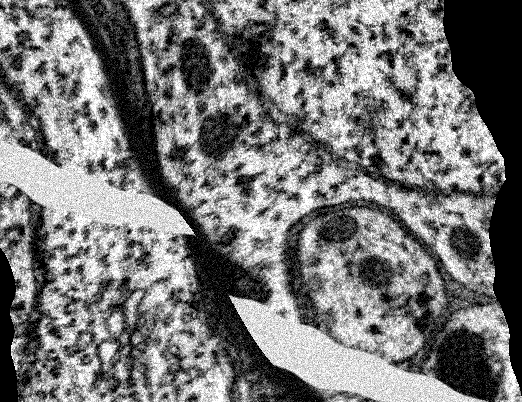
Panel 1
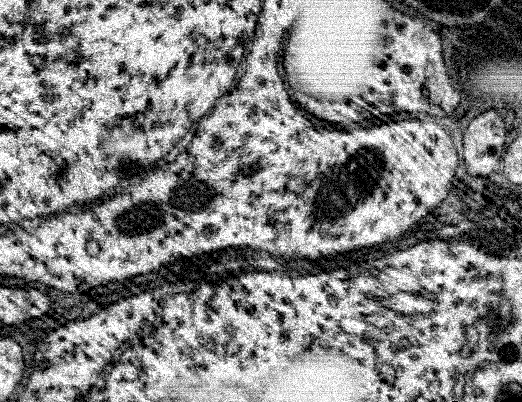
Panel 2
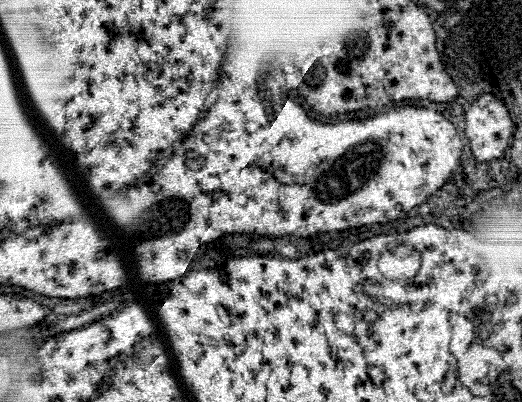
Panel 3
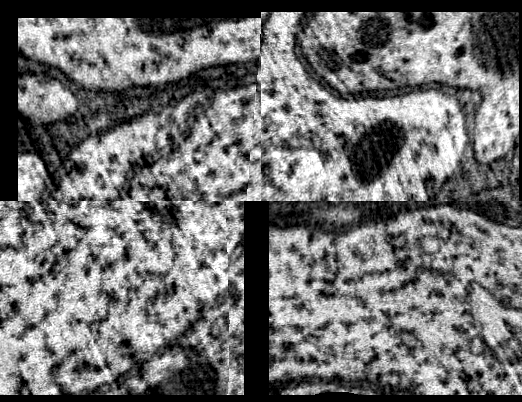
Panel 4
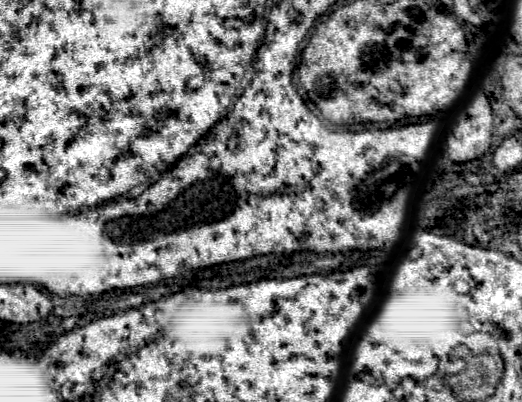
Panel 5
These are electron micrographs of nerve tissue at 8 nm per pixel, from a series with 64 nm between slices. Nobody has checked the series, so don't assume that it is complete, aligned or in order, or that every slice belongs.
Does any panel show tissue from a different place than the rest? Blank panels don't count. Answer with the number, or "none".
none

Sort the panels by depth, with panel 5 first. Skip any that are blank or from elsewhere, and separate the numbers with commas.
5, 4, 3, 2, 1

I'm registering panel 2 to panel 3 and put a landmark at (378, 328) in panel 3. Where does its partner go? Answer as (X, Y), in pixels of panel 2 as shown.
(387, 332)

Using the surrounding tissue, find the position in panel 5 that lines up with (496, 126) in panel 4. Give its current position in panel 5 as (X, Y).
(466, 130)

